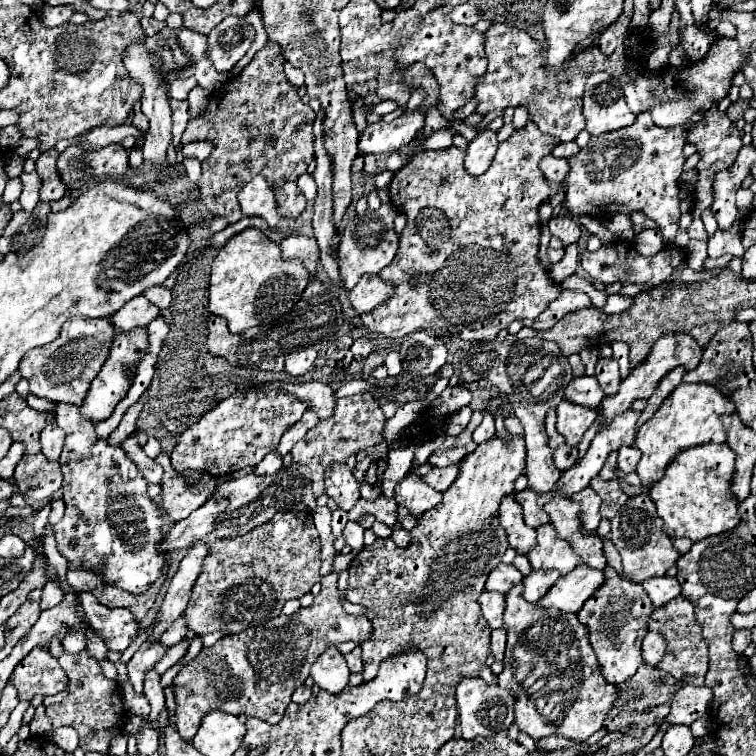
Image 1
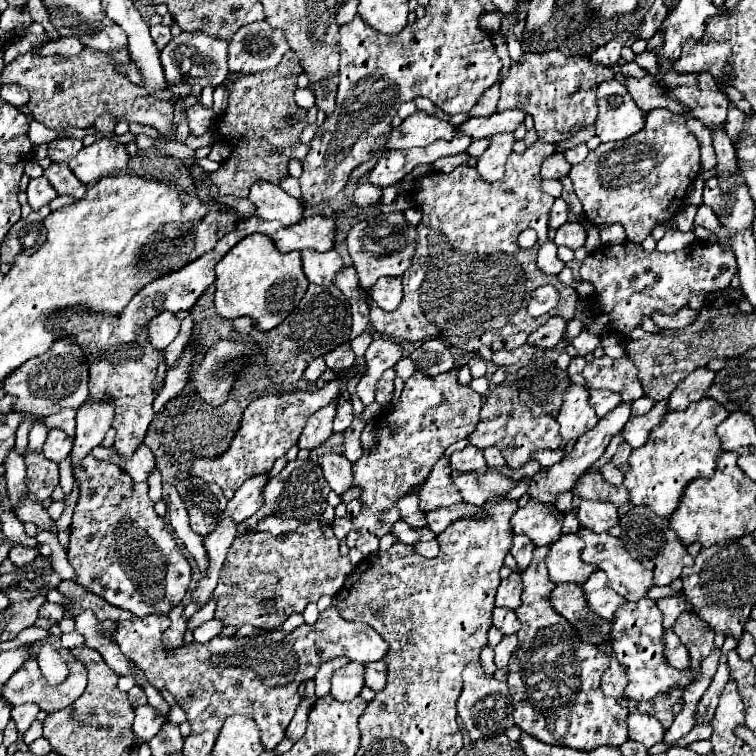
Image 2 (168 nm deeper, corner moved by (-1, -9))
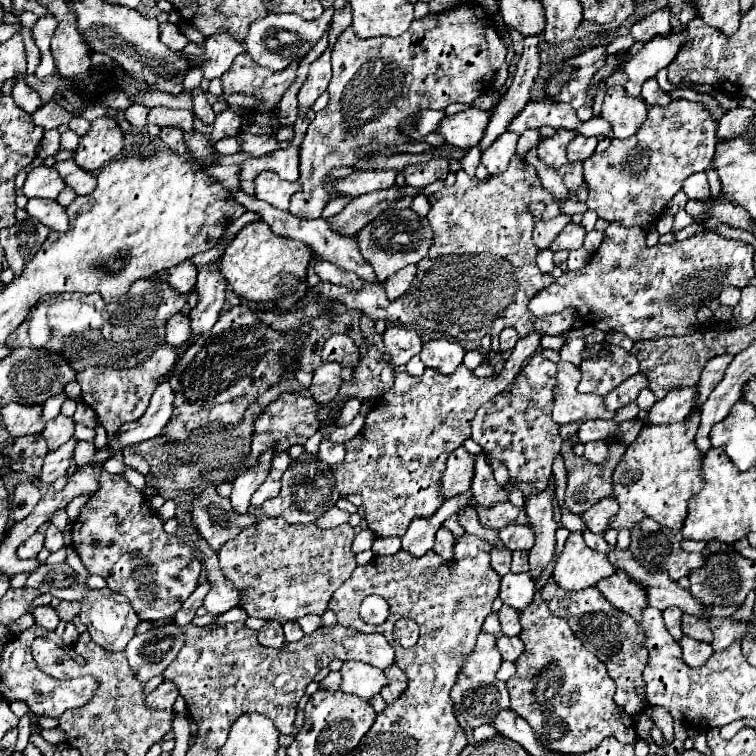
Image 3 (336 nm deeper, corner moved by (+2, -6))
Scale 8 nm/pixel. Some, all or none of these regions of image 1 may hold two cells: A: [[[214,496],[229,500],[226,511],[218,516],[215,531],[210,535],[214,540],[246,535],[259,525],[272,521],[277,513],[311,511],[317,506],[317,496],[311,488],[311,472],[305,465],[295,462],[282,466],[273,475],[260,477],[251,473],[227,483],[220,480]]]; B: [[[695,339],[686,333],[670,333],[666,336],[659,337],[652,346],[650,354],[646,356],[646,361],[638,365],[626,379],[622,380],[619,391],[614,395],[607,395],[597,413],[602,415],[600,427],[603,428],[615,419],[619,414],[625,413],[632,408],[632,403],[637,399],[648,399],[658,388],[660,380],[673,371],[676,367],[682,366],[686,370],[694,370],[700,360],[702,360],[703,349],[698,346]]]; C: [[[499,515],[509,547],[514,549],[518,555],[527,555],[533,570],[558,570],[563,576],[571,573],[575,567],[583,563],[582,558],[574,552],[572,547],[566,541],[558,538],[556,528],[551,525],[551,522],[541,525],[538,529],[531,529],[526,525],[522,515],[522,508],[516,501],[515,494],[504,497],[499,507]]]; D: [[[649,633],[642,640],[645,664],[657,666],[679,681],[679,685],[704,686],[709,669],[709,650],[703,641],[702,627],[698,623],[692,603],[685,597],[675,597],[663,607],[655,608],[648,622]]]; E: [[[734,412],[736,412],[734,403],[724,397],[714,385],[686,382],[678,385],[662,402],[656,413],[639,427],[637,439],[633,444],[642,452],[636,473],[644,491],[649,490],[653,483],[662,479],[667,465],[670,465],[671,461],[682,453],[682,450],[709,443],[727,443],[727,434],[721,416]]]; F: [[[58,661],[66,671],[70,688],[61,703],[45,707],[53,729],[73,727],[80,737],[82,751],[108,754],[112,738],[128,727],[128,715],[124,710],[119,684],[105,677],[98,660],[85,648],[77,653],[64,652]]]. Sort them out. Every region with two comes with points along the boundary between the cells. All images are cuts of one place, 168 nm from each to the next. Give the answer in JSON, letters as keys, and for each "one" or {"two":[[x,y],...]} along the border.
{"A":"one","B":"one","C":{"two":[[535,529],[536,540],[527,554]]},"D":{"two":[[649,631],[657,630],[665,638],[665,652],[657,666]]},"E":"one","F":"one"}

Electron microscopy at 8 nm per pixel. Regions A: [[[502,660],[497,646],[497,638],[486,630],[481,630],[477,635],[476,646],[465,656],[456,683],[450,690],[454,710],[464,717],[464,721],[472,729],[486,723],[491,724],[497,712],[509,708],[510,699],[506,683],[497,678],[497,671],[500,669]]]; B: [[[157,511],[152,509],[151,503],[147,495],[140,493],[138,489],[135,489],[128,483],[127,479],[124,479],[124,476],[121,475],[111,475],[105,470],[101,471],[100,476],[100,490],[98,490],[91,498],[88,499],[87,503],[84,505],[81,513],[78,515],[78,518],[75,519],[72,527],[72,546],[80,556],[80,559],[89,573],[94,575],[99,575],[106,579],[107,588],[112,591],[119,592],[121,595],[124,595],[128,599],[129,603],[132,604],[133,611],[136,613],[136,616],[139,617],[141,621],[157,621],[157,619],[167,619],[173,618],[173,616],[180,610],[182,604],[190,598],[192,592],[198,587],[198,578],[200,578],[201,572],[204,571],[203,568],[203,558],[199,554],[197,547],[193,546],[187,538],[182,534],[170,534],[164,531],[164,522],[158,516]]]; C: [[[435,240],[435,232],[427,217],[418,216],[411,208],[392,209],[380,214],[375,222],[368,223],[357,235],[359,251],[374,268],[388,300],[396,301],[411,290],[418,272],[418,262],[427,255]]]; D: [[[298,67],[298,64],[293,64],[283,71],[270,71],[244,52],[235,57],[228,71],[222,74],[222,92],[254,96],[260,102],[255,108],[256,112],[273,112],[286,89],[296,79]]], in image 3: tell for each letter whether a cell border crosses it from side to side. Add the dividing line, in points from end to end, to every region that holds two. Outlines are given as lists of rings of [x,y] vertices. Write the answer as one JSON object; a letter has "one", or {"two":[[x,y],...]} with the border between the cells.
{"A":"one","B":"one","C":{"two":[[416,264],[410,263],[400,268],[382,283]]},"D":"one"}

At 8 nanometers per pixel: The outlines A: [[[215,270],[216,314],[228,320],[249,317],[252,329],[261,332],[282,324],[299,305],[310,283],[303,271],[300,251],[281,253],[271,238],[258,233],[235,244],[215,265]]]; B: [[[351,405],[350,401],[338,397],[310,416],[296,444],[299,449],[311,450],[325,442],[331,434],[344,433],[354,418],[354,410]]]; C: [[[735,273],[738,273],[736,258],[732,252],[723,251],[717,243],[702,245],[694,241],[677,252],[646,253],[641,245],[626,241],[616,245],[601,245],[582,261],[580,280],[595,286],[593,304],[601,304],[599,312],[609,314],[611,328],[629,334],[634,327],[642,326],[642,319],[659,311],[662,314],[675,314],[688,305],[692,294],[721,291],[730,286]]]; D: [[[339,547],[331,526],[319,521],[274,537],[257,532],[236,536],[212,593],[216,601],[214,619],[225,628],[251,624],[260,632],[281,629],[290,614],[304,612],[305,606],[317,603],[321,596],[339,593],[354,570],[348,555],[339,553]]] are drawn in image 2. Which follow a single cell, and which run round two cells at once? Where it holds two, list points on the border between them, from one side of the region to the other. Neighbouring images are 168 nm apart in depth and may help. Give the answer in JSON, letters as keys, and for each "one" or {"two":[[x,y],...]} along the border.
{"A":"one","B":{"two":[[337,399],[332,419],[333,432]]},"C":"one","D":"one"}

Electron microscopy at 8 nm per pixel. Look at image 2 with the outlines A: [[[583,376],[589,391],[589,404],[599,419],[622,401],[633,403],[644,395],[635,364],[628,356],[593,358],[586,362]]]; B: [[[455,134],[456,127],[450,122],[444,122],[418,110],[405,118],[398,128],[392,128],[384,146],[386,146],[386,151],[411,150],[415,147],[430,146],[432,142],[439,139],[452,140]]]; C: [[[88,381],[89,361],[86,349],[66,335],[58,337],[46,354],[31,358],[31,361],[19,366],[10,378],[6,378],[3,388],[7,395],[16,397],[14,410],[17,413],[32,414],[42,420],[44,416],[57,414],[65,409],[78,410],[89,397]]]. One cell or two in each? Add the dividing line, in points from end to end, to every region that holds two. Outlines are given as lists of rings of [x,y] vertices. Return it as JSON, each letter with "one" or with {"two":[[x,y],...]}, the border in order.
{"A":{"two":[[588,389],[610,389],[615,391],[622,400]]},"B":"one","C":"one"}

